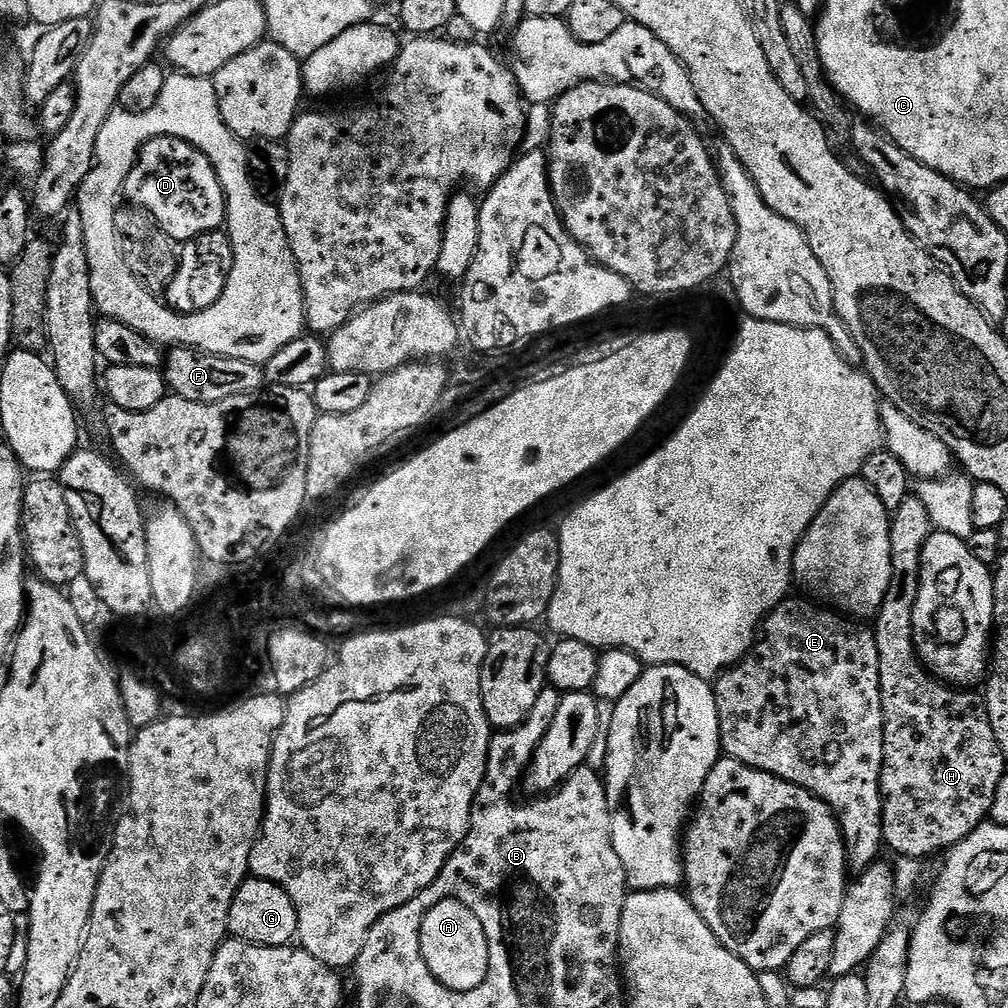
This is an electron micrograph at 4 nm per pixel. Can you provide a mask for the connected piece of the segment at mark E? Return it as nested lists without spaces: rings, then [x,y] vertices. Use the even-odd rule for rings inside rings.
[[[786,598],[772,612],[769,612],[768,615],[764,617],[764,623],[761,624],[758,629],[758,639],[753,643],[750,651],[740,659],[740,663],[734,664],[730,668],[725,668],[719,676],[715,677],[714,693],[716,696],[716,706],[718,708],[718,722],[720,723],[720,747],[723,755],[727,757],[727,759],[737,760],[746,766],[757,768],[766,774],[782,778],[786,782],[790,782],[794,786],[798,786],[802,790],[806,790],[810,794],[814,794],[818,797],[818,799],[836,815],[836,820],[840,824],[840,832],[844,836],[844,851],[848,853],[848,867],[853,873],[859,874],[881,859],[880,848],[883,849],[885,847],[884,831],[882,830],[882,806],[884,803],[880,797],[880,775],[882,774],[882,766],[884,765],[884,715],[882,714],[882,694],[880,693],[880,655],[878,654],[878,646],[876,645],[876,634],[871,627],[863,628],[863,626],[860,625],[863,623],[857,622],[855,619],[849,618],[839,611],[829,610],[827,607],[821,606],[816,602],[809,602],[807,599],[804,599],[805,601],[792,599],[793,598]]]

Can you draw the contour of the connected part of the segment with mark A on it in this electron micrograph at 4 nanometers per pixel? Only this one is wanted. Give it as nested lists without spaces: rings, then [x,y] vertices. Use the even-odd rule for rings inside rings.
[[[443,900],[427,912],[419,928],[419,949],[432,976],[452,993],[468,993],[485,981],[489,970],[489,943],[482,922],[457,900]]]

